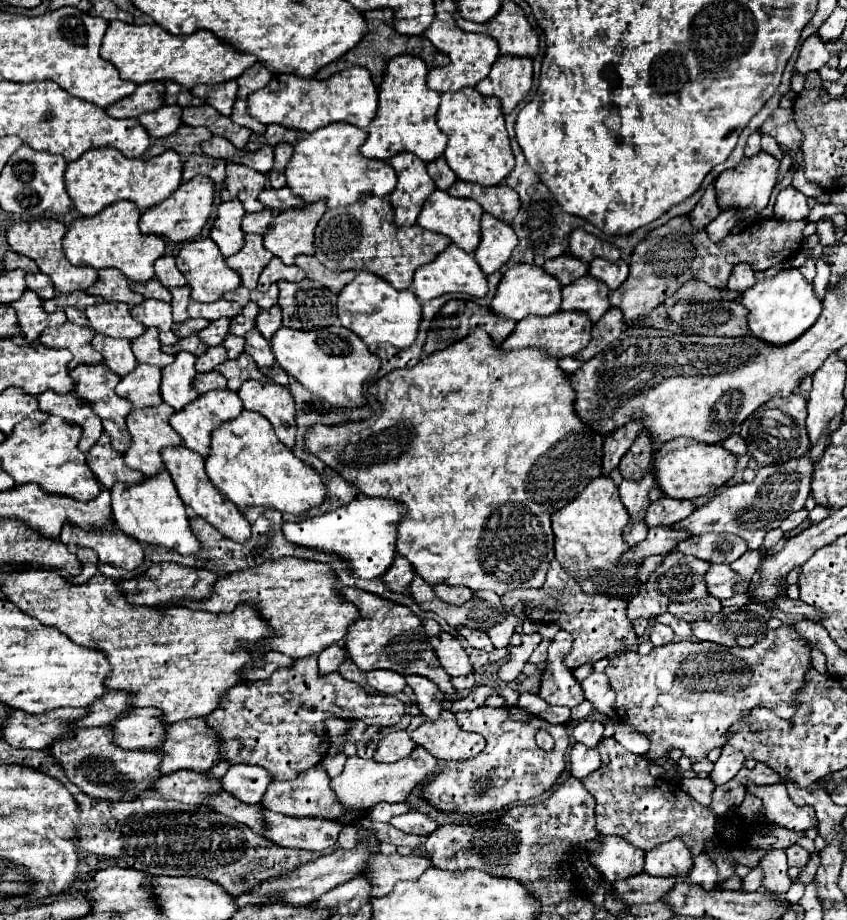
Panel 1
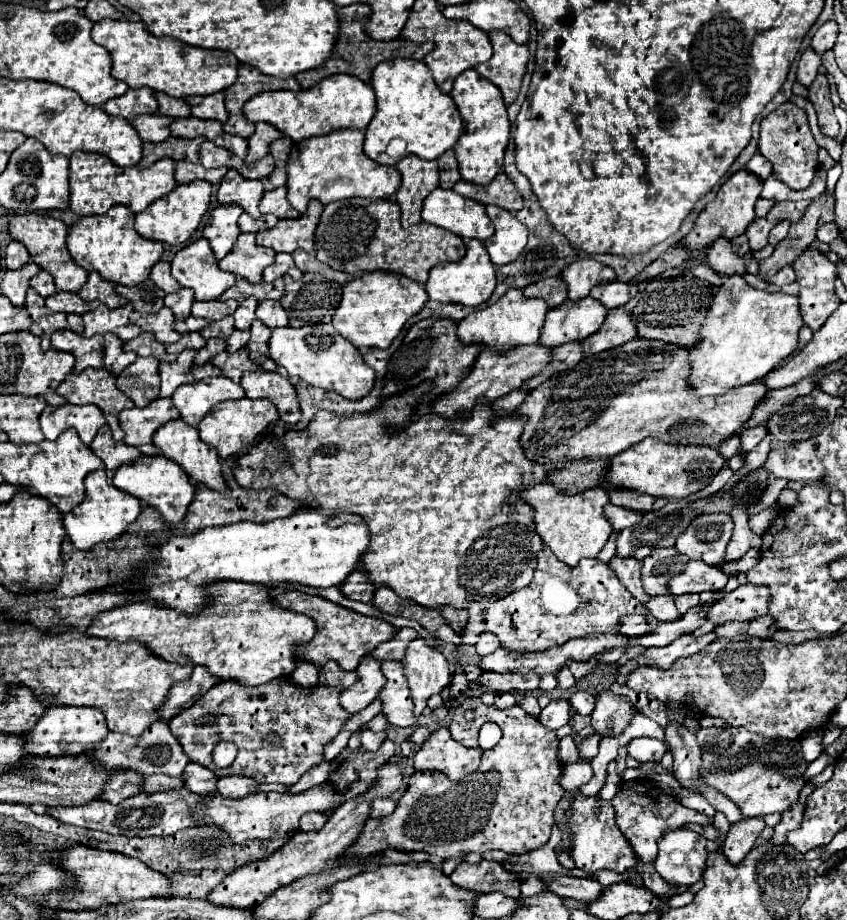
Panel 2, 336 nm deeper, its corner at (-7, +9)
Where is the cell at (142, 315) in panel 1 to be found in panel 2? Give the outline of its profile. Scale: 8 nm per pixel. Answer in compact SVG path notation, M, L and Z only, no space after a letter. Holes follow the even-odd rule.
M161 308L155 314L139 314L139 312L131 312L131 322L137 324L143 332L153 332L155 338L163 344L171 344L175 340L179 340L179 332L173 330L173 312L169 308Z

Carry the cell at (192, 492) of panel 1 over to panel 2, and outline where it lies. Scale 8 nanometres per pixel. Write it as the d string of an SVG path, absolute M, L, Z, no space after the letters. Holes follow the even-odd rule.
M179 418L179 420L171 420L169 424L163 424L163 426L155 432L153 442L155 442L155 446L161 450L161 454L163 454L165 458L177 462L177 464L187 472L187 476L189 476L193 482L205 484L207 488L217 490L217 492L227 492L227 484L223 484L223 476L221 476L221 464L219 464L217 450L199 440L197 428L185 424L181 418Z

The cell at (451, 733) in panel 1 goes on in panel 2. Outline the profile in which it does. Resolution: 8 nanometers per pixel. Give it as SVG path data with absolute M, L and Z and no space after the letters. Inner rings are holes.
M439 728L423 742L413 758L417 772L443 772L449 780L459 782L463 776L477 770L481 752L455 742L447 728Z

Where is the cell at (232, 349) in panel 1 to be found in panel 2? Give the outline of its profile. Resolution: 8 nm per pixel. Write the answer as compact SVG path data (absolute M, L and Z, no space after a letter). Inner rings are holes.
M235 330L235 332L231 334L231 338L227 340L227 352L233 354L233 352L245 348L247 340L249 340L249 332L247 332L247 330L245 330L245 332L243 332L243 330Z

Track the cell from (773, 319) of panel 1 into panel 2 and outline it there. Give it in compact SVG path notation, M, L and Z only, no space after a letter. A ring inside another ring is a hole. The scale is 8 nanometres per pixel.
M741 276L725 278L713 296L697 342L689 350L689 386L697 396L723 396L731 388L759 382L797 350L801 326L797 296L751 288Z

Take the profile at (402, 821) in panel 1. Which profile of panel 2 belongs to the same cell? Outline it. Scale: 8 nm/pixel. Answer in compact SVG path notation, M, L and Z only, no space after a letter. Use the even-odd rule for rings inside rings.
M375 798L371 802L371 818L383 818L393 814L393 800L391 798Z

